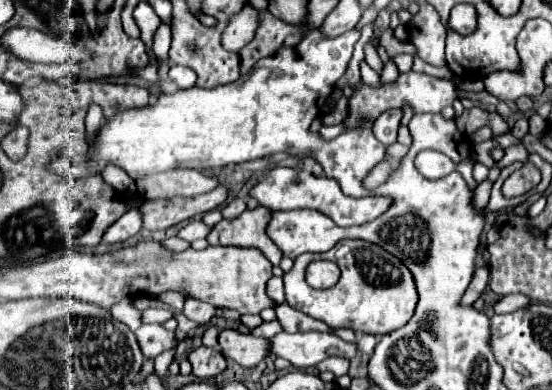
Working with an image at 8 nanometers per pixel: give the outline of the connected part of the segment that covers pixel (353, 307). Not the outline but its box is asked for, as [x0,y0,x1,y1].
[283,239,417,335]

